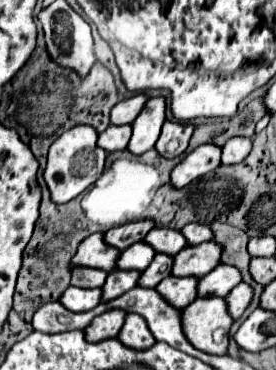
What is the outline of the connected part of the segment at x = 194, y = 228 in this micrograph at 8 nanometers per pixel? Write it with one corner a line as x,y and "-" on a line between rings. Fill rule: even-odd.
189,223
181,229
181,233
185,235
189,245
197,245
203,241
211,241
213,239
213,231
209,225
201,225
201,223

